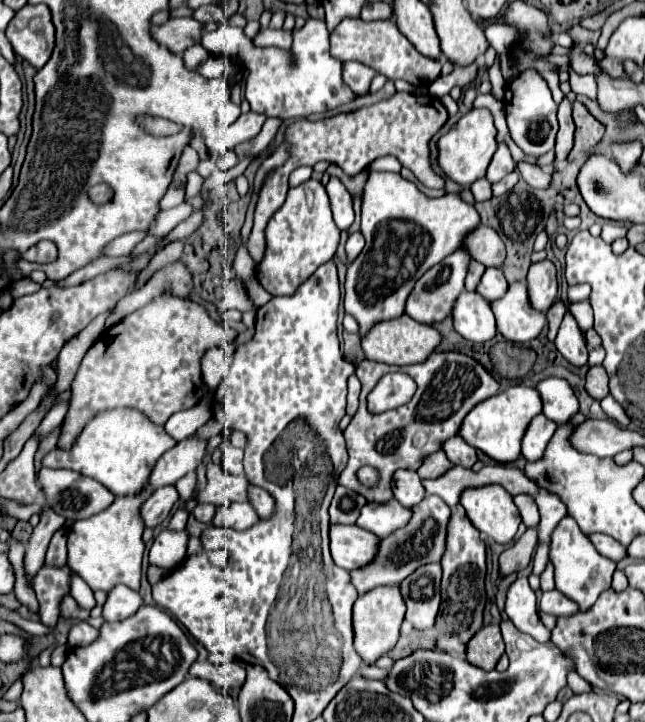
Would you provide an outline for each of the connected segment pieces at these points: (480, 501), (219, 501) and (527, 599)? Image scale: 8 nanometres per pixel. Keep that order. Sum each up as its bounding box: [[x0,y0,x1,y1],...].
[[459,485,521,545],[195,462,249,506],[505,577,551,643]]

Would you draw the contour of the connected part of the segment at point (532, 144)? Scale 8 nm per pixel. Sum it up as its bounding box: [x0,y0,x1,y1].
[505,69,557,157]

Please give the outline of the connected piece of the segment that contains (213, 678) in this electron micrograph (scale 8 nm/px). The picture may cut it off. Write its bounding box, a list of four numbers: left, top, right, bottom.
[188,661,245,689]

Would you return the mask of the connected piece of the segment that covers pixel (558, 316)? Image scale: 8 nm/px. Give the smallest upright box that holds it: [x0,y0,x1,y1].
[547,301,567,341]

